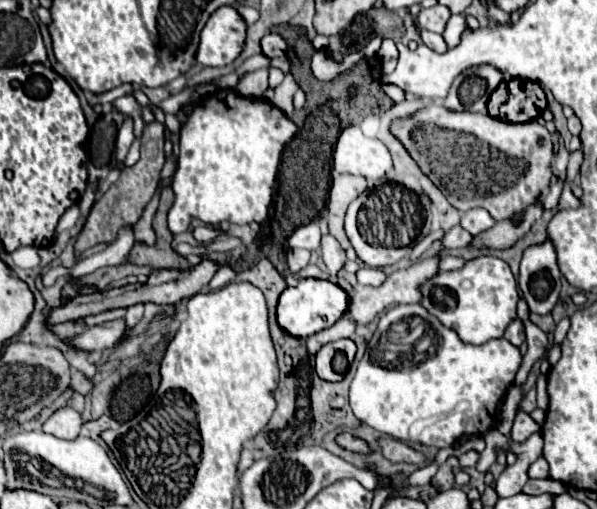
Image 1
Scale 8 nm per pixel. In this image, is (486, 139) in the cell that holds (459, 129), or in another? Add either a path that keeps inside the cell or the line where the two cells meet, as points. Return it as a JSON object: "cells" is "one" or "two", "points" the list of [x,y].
{"cells":"one","points":[[480,132]]}

